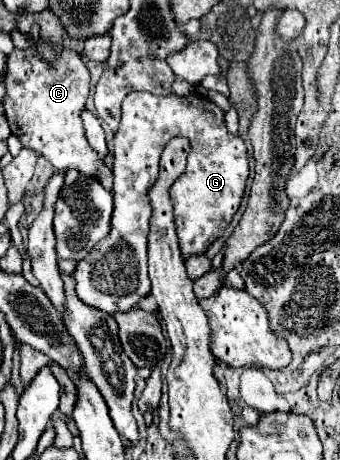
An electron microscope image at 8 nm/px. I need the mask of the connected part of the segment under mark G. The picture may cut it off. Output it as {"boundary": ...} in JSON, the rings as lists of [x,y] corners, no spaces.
{"boundary":[[[140,91],[128,93],[122,101],[120,129],[114,135],[112,229],[106,239],[102,239],[102,243],[98,243],[98,247],[94,247],[94,251],[90,251],[90,255],[76,265],[72,275],[76,279],[76,295],[82,303],[114,315],[118,311],[132,309],[140,297],[150,293],[148,189],[158,177],[162,149],[172,137],[178,135],[188,137],[192,143],[186,171],[170,189],[182,257],[204,253],[230,225],[232,215],[240,207],[248,179],[248,153],[244,141],[238,135],[228,133],[224,113],[210,99],[198,93],[190,93],[188,97],[158,97]]]}

